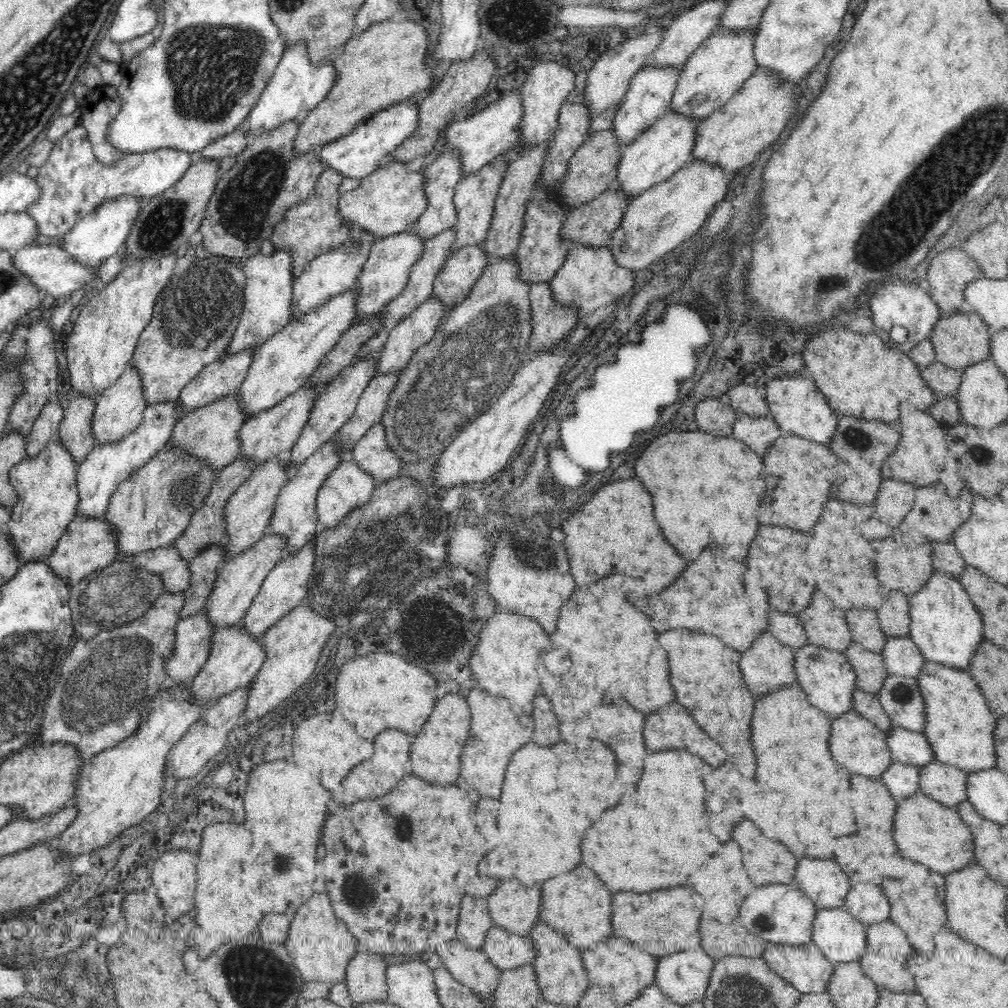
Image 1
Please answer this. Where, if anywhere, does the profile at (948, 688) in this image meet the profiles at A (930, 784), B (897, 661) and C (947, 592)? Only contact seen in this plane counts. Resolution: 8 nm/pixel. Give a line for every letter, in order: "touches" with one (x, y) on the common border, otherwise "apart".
A: touches (953, 765)
B: touches (920, 668)
C: touches (948, 666)

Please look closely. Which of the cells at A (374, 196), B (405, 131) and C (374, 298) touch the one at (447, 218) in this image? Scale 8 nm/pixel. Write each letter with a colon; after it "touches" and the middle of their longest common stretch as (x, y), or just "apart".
A: touches (424, 196)
B: apart
C: touches (418, 234)

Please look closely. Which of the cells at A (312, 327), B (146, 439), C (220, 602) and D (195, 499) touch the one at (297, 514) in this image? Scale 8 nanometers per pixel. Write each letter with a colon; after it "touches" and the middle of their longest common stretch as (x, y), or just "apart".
A: apart
B: apart
C: touches (280, 537)
D: apart

